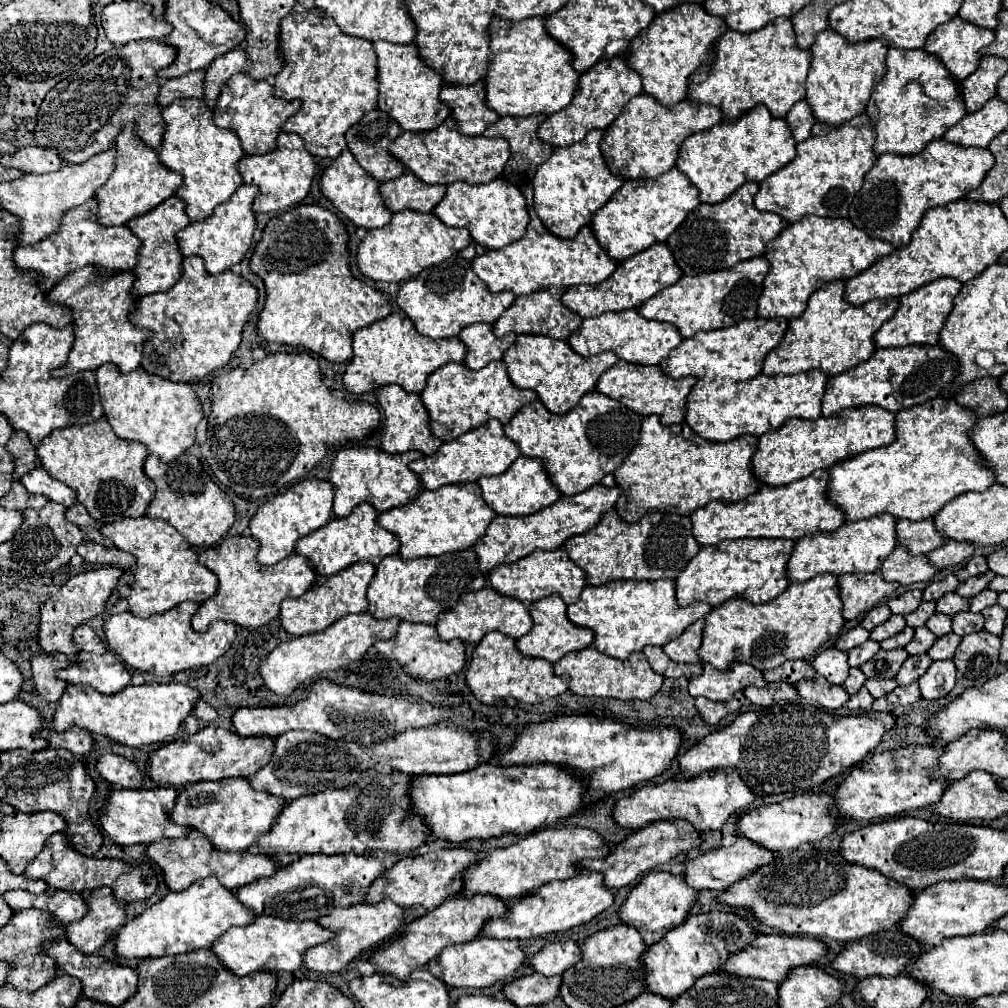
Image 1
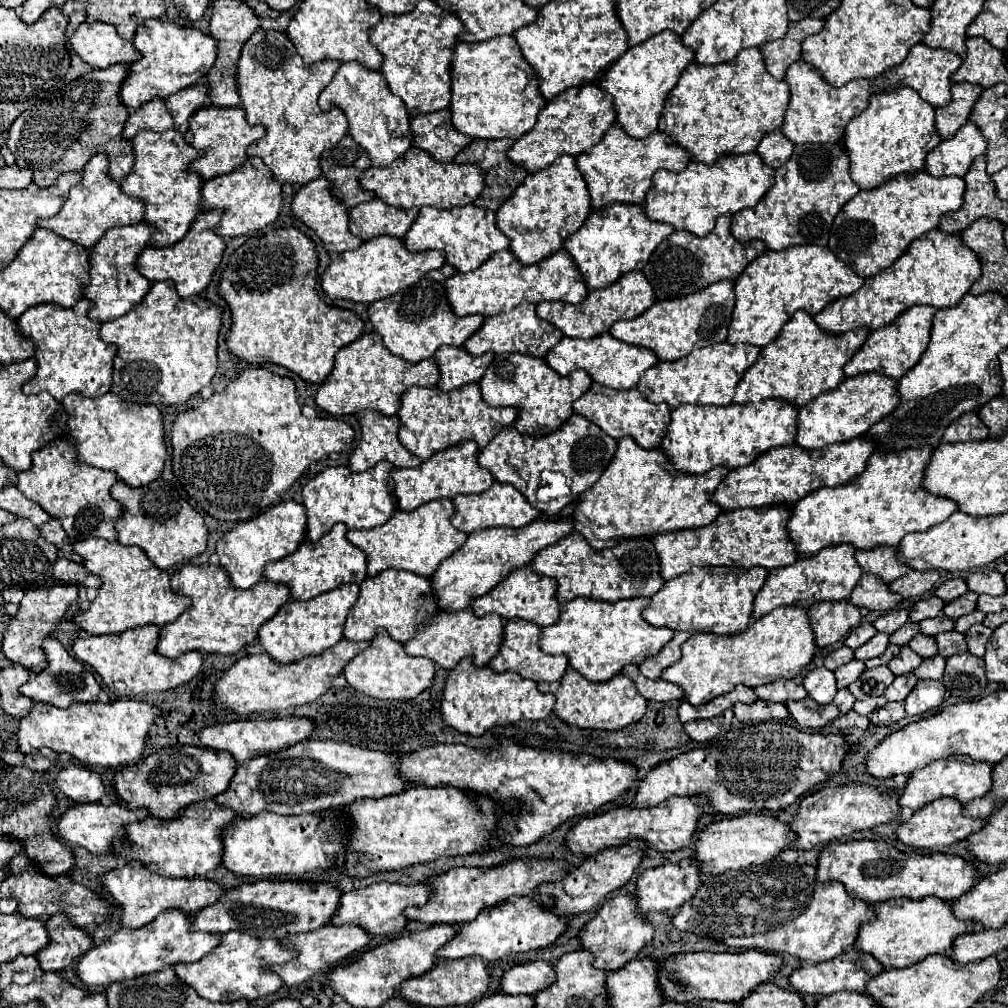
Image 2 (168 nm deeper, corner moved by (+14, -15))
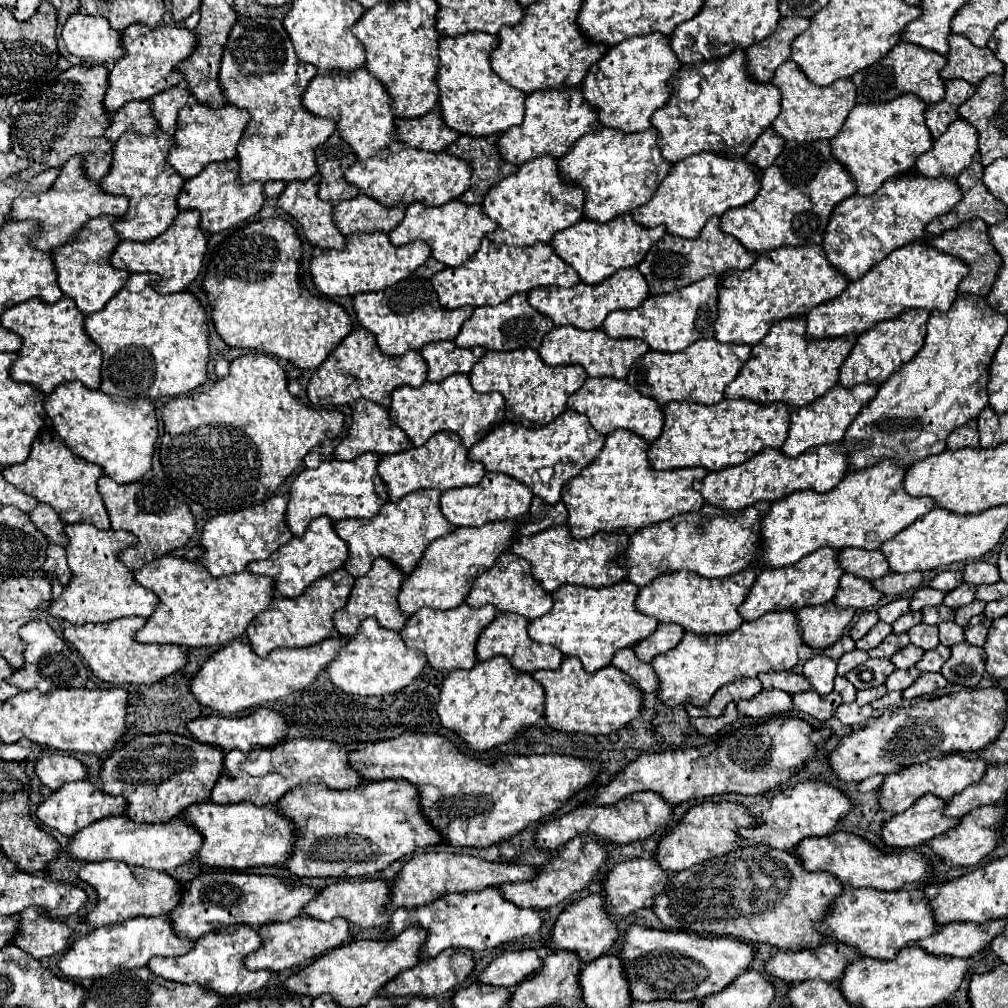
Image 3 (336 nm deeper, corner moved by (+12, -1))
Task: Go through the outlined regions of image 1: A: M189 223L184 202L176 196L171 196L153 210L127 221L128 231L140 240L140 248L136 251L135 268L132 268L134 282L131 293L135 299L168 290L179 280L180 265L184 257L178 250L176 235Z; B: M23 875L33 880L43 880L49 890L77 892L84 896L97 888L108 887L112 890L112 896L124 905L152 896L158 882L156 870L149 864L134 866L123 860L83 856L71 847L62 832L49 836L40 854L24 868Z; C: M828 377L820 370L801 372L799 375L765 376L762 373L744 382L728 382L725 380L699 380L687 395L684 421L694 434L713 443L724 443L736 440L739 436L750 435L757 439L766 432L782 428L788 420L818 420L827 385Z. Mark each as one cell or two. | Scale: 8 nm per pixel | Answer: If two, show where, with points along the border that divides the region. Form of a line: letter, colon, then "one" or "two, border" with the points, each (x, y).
A: one
B: one
C: one

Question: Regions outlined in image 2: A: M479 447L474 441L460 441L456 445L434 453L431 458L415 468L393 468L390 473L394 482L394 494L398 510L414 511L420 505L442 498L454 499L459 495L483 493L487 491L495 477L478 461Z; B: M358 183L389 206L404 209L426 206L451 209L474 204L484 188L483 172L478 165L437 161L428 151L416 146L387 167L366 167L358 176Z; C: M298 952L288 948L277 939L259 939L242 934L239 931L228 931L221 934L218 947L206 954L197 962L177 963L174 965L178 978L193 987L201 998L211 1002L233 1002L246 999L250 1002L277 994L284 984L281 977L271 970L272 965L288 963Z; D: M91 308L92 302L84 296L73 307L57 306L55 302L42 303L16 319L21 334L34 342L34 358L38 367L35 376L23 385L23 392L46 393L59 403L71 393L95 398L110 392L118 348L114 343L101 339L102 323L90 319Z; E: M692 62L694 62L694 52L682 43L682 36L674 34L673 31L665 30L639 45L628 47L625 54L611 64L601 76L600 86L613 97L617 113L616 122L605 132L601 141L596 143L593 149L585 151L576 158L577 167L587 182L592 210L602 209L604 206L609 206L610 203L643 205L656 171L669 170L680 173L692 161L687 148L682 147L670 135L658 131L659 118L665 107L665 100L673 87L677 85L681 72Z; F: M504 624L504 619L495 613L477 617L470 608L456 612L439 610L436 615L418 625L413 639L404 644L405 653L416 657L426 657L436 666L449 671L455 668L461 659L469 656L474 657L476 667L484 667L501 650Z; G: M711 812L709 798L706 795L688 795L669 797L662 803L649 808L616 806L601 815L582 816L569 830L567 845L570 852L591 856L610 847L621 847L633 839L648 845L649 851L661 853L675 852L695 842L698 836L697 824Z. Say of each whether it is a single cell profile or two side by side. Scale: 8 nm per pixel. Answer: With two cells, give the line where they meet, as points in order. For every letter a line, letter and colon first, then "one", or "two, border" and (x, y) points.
A: one
B: one
C: one
D: one
E: two, border (615, 122), (628, 134), (637, 138), (643, 138), (657, 130)
F: one
G: one

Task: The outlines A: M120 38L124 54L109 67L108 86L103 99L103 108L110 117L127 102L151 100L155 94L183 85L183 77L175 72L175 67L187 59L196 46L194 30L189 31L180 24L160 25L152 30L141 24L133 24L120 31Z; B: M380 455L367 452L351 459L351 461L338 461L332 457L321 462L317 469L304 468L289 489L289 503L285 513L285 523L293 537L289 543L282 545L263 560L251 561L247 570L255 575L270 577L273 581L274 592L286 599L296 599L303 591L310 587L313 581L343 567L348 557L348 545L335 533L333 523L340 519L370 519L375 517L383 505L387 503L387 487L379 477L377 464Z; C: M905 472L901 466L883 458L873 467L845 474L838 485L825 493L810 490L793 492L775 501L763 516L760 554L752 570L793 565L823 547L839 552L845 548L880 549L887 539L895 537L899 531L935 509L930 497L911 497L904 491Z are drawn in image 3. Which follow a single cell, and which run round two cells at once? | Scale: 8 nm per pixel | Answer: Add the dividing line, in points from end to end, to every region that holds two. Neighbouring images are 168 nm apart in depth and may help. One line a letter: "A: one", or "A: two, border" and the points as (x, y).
A: one
B: two, border (334, 521), (325, 515), (317, 516), (302, 534), (293, 536)
C: one

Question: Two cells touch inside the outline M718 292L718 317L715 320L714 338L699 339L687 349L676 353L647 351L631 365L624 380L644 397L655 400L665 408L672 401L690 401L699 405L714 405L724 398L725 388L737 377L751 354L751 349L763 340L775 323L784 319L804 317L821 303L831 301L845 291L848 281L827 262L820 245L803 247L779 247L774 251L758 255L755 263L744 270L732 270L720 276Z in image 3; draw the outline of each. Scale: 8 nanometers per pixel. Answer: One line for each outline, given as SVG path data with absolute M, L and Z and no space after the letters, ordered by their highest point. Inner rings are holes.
M820 245L803 247L779 247L774 251L758 255L755 263L744 270L732 270L720 276L718 292L718 317L715 320L714 339L719 343L755 346L763 340L775 323L784 319L804 317L821 303L831 301L845 291L848 281L837 269L827 262L827 256Z
M714 338L699 339L676 353L647 351L631 365L624 380L644 397L665 408L672 401L714 405L724 398L725 388L737 377L751 354L751 346L719 343Z

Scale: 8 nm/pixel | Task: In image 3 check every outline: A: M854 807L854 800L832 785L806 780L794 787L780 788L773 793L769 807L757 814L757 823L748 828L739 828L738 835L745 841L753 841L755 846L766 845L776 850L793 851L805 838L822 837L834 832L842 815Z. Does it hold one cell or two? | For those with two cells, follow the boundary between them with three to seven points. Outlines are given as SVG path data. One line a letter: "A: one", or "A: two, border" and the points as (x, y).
A: one

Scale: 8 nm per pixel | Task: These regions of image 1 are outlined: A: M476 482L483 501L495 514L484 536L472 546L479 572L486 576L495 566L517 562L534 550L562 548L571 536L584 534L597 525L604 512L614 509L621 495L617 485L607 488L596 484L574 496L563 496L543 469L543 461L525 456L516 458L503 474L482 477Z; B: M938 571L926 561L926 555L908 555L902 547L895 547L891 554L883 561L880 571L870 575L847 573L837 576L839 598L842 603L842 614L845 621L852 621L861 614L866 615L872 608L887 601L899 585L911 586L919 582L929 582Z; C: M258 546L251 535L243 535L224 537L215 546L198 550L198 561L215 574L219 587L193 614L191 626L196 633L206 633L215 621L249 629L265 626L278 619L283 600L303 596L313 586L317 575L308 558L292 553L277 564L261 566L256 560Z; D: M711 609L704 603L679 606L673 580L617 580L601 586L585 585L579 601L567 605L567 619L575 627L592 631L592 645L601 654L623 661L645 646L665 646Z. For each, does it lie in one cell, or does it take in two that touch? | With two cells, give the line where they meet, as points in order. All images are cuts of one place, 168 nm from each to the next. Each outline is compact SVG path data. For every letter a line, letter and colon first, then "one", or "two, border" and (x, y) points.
A: two, border (562, 495), (549, 505), (533, 513), (526, 515), (495, 515)
B: two, border (880, 571), (879, 574), (884, 580), (895, 582), (898, 585)
C: one
D: one

